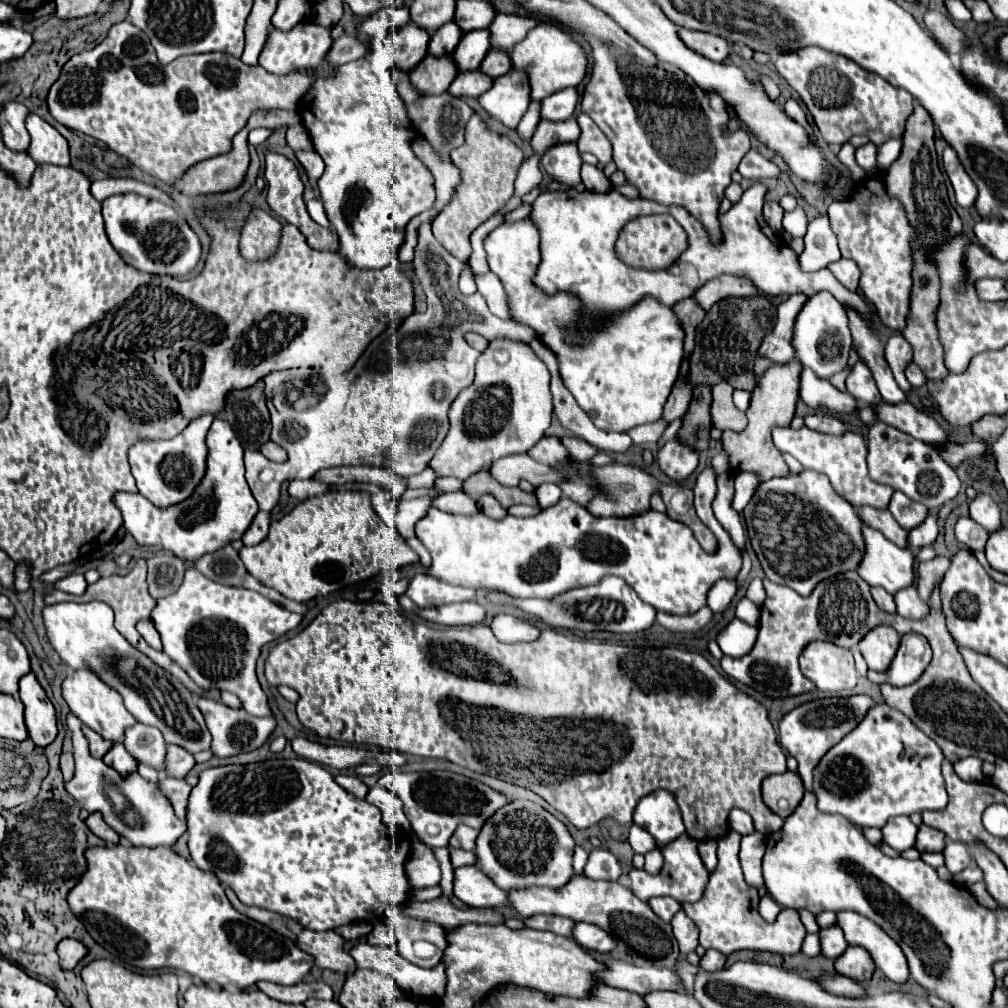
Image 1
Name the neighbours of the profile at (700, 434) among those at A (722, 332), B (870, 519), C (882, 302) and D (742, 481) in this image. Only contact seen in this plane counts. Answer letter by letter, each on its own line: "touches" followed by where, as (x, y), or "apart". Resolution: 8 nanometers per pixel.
A: touches (704, 383)
B: apart
C: apart
D: apart

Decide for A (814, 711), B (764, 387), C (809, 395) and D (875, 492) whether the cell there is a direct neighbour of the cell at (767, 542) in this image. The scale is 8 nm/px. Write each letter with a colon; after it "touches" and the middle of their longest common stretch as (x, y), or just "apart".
A: apart
B: touches (777, 476)
C: apart
D: touches (831, 486)

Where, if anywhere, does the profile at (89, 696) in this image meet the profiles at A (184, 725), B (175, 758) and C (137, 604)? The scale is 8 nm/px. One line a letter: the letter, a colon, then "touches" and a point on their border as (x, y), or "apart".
A: touches (111, 687)
B: apart
C: apart

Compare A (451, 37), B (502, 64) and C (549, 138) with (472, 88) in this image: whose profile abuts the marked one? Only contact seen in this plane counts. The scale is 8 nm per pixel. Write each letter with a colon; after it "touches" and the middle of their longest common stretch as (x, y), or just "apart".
A: apart
B: touches (486, 72)
C: apart

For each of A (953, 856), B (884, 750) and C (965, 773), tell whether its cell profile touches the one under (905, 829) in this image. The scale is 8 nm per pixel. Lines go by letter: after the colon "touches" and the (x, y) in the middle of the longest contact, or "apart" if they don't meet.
A: apart
B: touches (894, 817)
C: apart

